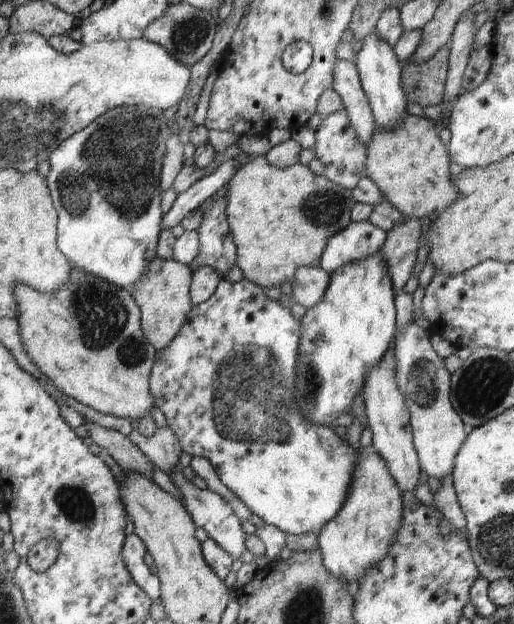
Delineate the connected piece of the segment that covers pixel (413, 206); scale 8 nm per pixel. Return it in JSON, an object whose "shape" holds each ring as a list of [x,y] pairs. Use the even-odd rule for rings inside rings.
{"shape":[[[406,113],[396,129],[374,129],[370,143],[365,147],[365,176],[384,193],[385,199],[404,218],[420,221],[434,211],[446,209],[460,197],[452,182],[449,153],[438,136],[438,128],[427,117]]]}

